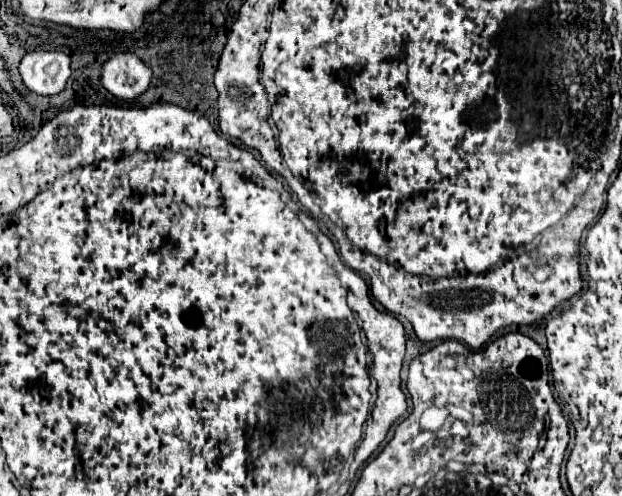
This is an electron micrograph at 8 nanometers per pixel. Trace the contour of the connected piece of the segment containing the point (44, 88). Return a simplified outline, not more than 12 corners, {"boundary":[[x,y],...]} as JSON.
{"boundary":[[28,52],[20,74],[32,92],[58,94],[70,78],[70,56]]}

